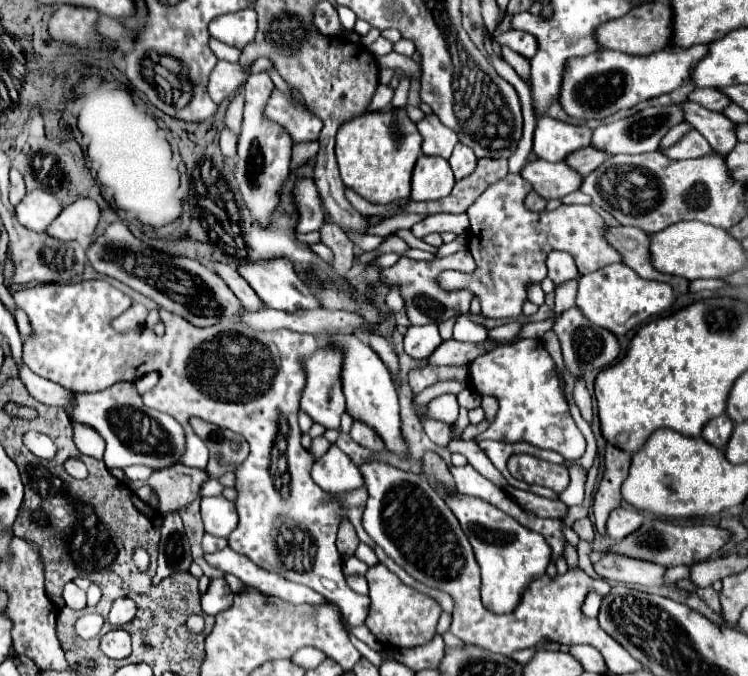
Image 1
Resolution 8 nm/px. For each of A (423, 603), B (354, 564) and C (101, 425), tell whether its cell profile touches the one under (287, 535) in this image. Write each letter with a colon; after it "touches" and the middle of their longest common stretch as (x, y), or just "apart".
A: touches (412, 586)
B: touches (342, 568)
C: touches (172, 418)

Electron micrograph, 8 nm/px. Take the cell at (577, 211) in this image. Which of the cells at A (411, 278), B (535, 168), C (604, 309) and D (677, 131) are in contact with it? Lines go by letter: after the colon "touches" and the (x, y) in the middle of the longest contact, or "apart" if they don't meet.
A: touches (458, 270)
B: touches (527, 180)
C: touches (601, 268)
D: apart

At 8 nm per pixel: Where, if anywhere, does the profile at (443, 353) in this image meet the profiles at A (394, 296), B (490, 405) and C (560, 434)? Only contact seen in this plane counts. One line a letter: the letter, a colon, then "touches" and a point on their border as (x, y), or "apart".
A: apart
B: apart
C: touches (481, 354)

